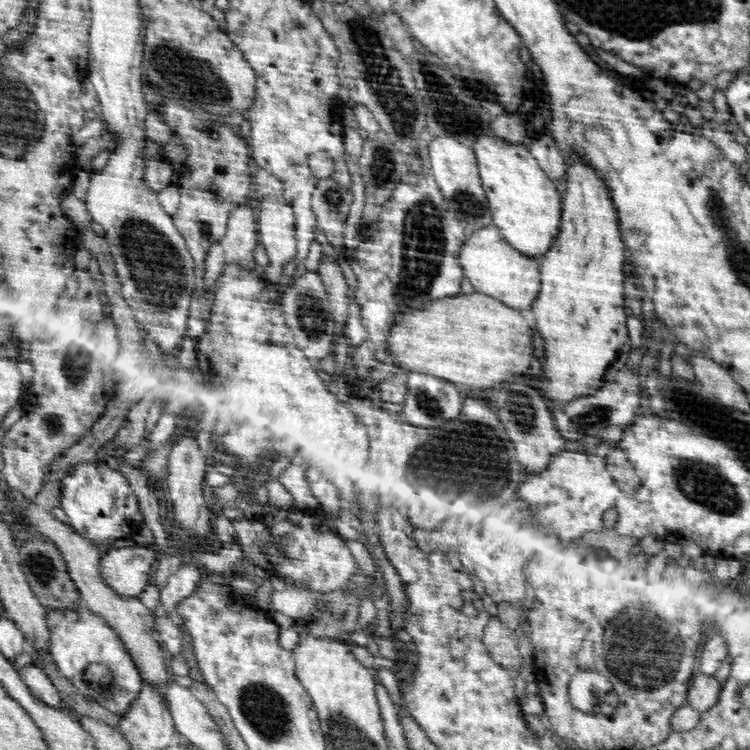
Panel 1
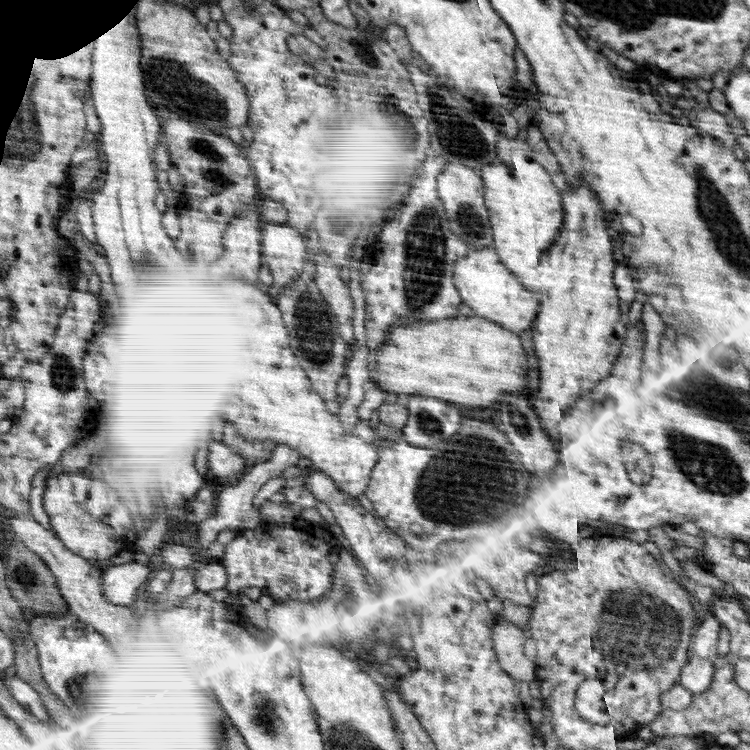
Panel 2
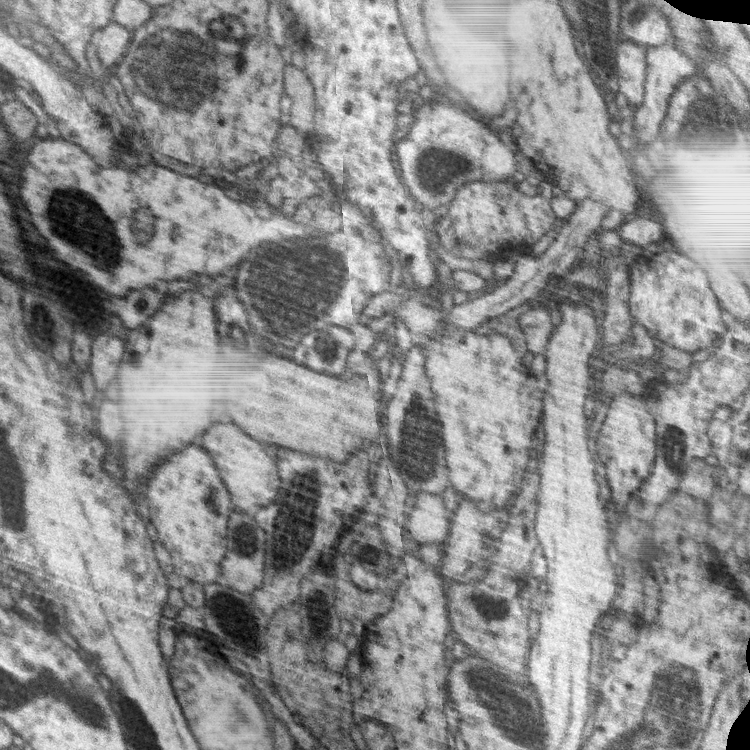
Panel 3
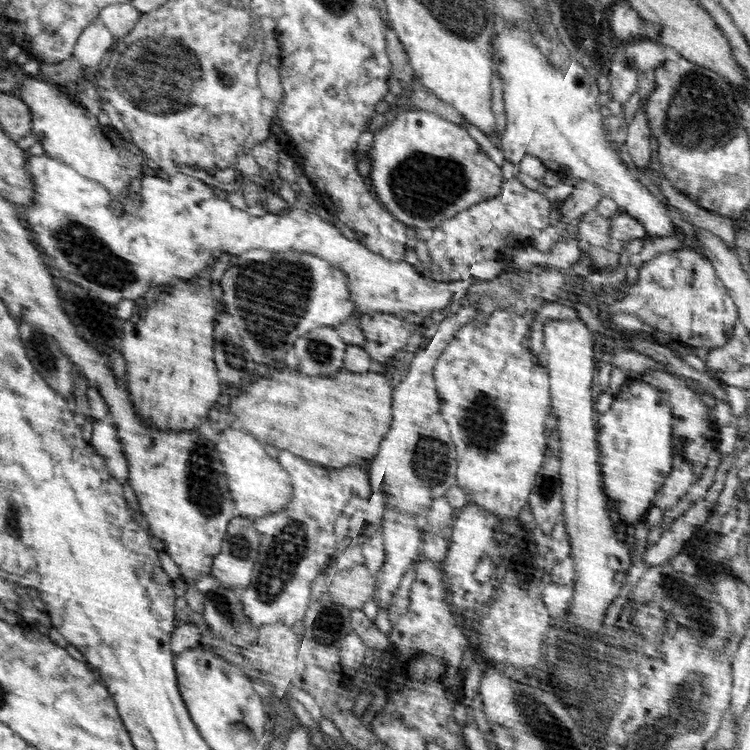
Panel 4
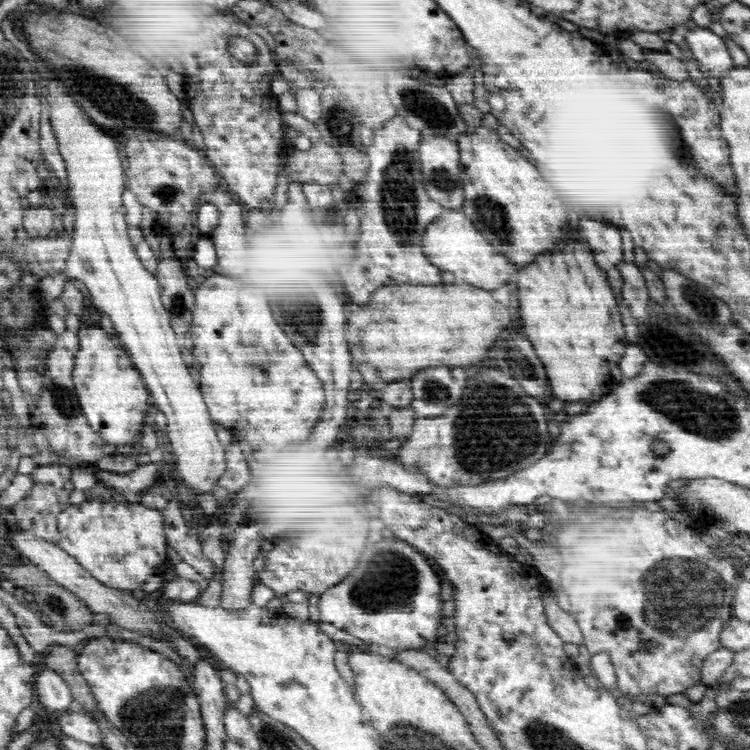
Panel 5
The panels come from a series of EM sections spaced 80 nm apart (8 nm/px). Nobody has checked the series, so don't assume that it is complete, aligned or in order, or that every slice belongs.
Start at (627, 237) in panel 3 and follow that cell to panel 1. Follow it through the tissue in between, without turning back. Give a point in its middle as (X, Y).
(128, 571)

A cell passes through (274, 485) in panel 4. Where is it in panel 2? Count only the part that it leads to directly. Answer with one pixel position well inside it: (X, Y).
(494, 293)

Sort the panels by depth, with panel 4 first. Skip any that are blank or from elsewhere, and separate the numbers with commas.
4, 5, 3, 2, 1

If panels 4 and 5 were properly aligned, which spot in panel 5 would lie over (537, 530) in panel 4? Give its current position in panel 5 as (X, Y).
(172, 272)

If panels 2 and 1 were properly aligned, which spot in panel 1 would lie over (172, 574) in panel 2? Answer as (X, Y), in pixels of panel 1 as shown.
(182, 558)

